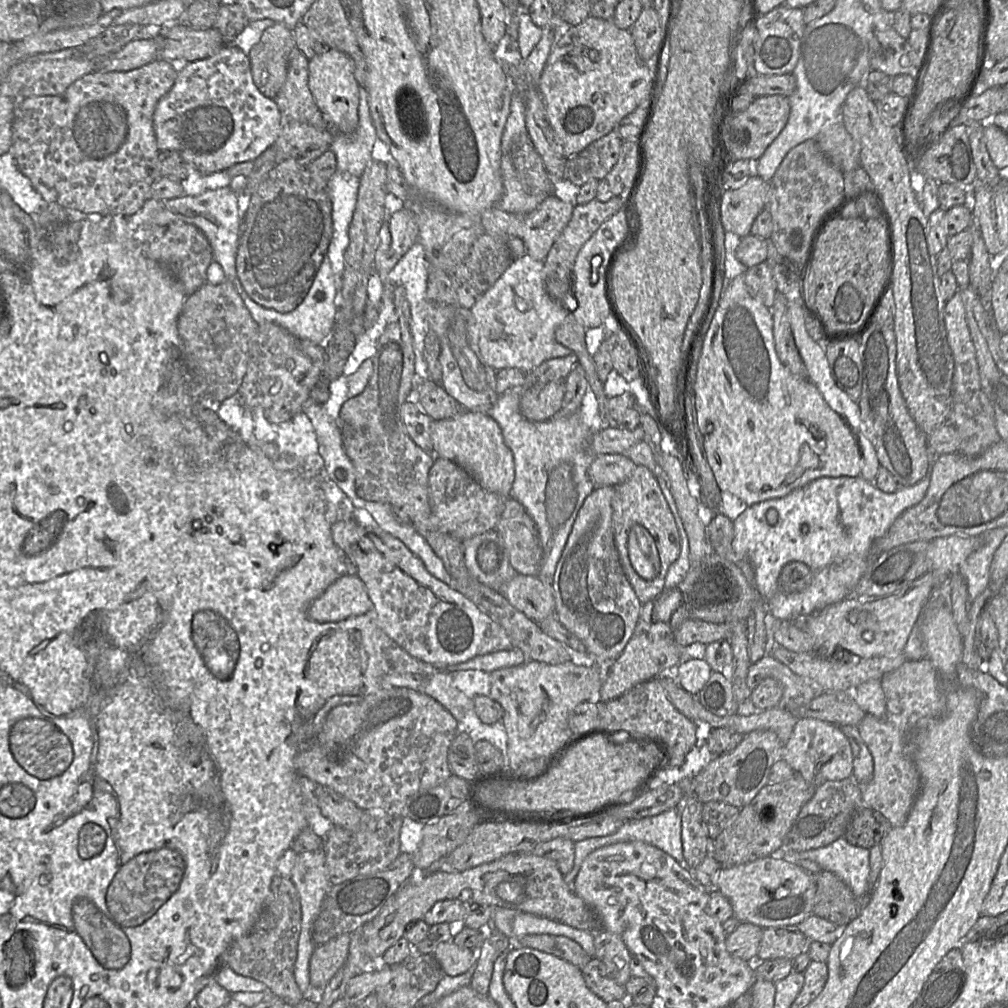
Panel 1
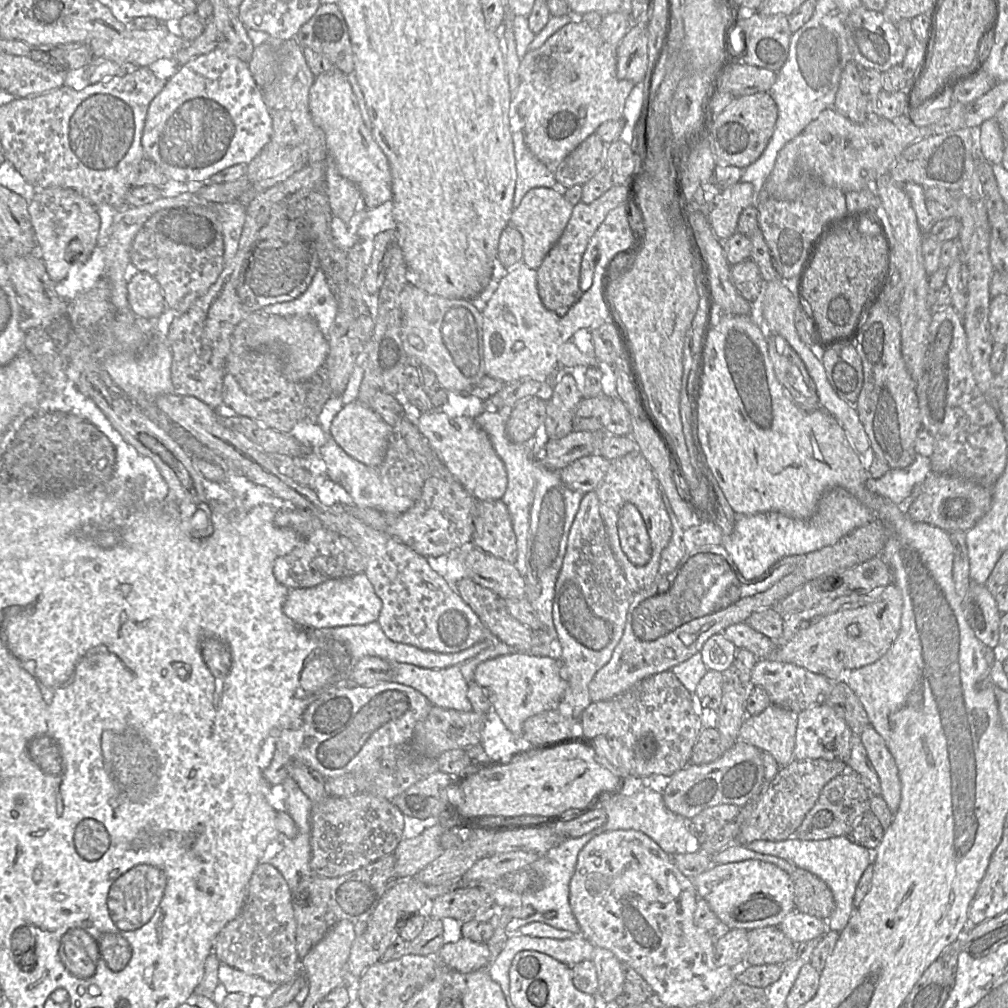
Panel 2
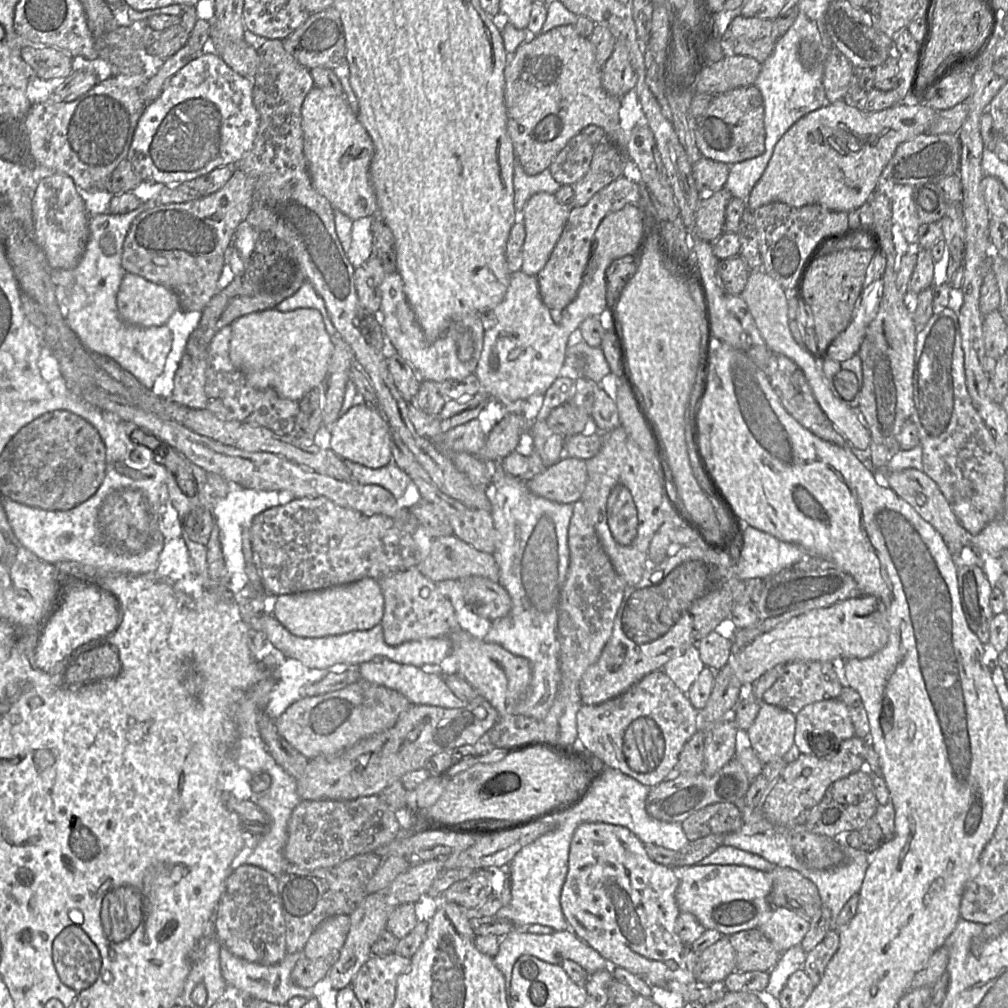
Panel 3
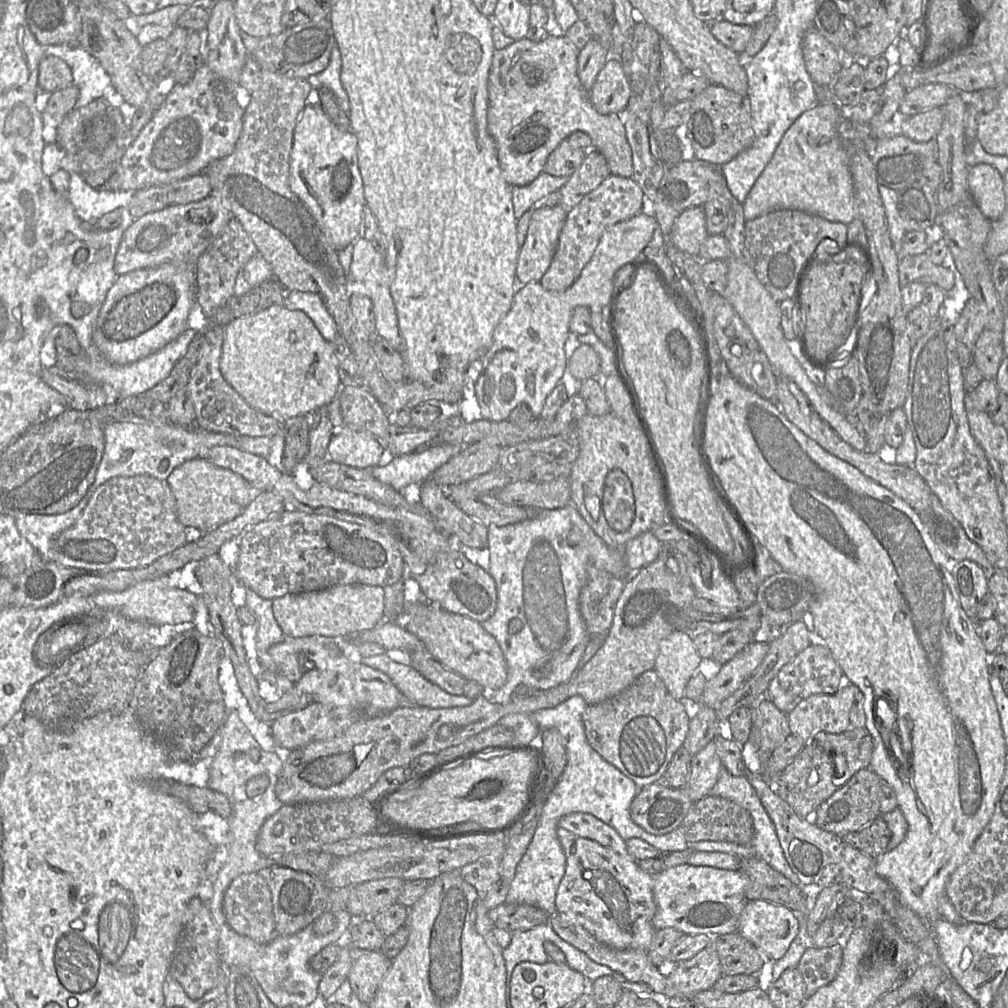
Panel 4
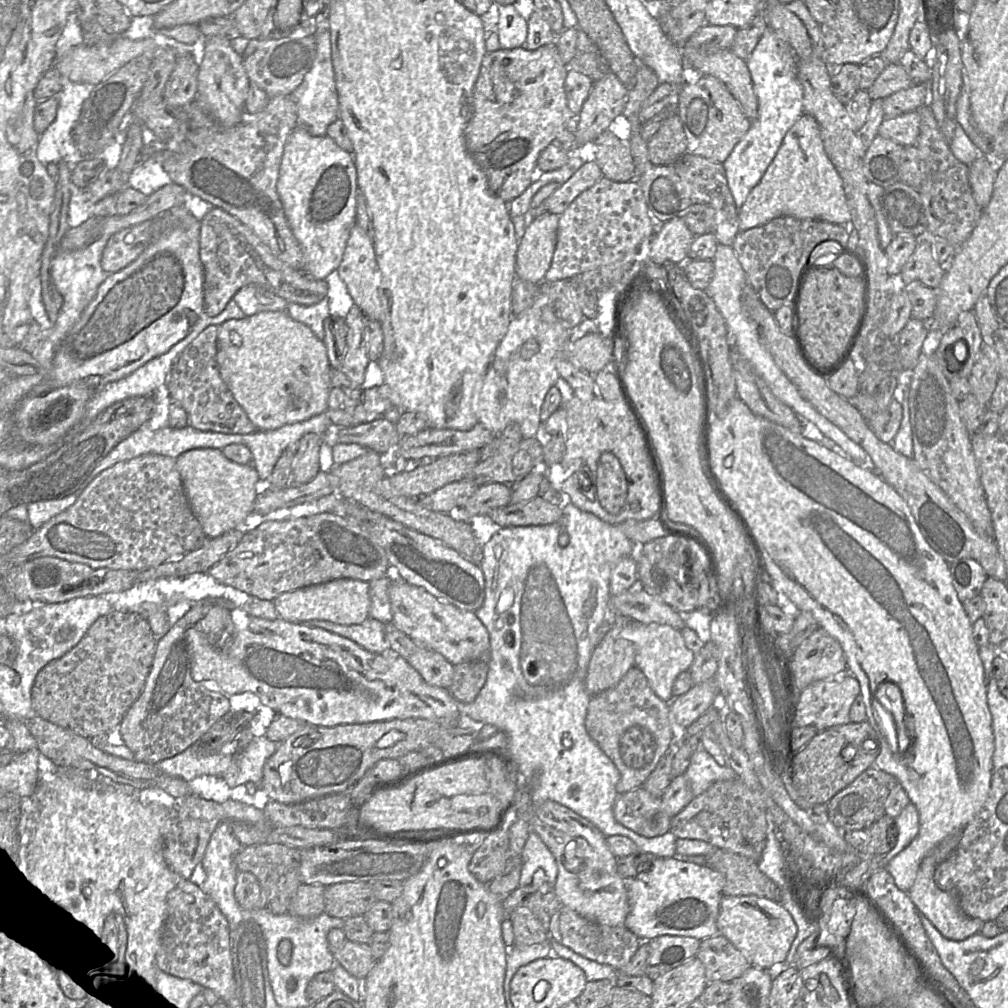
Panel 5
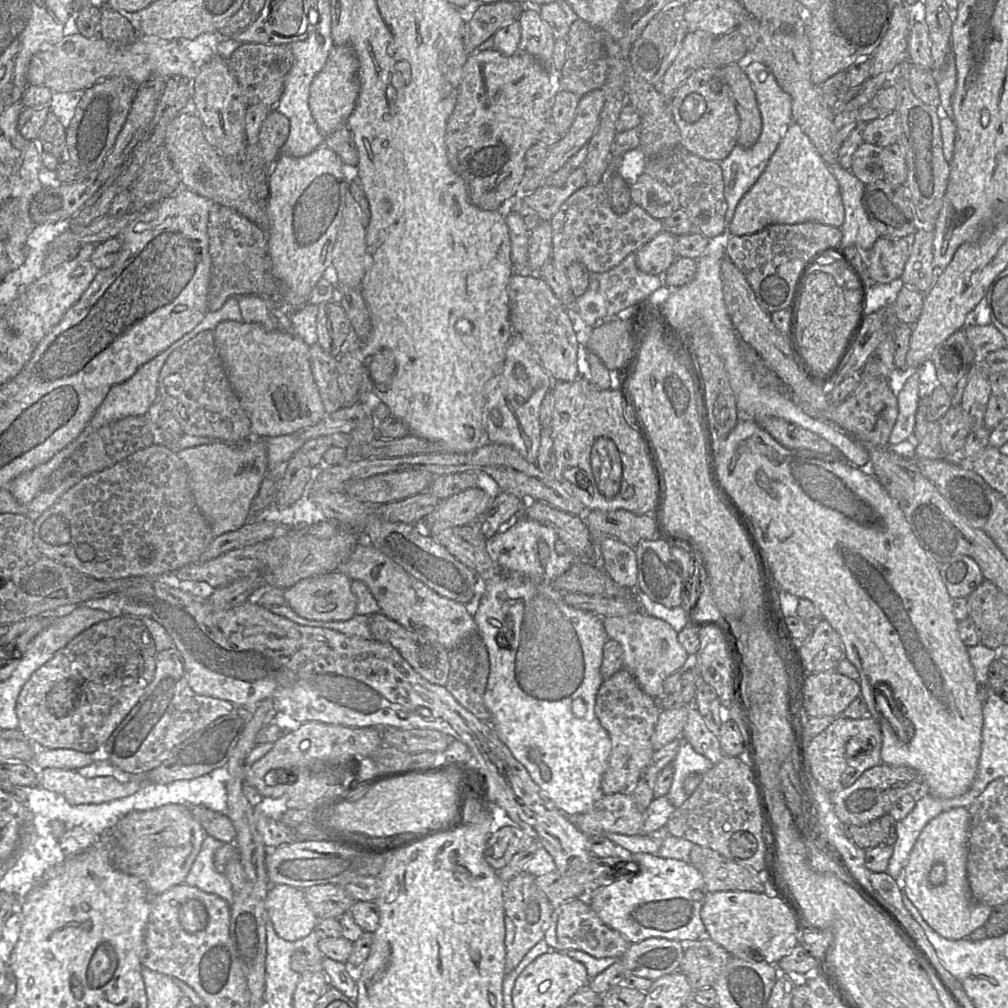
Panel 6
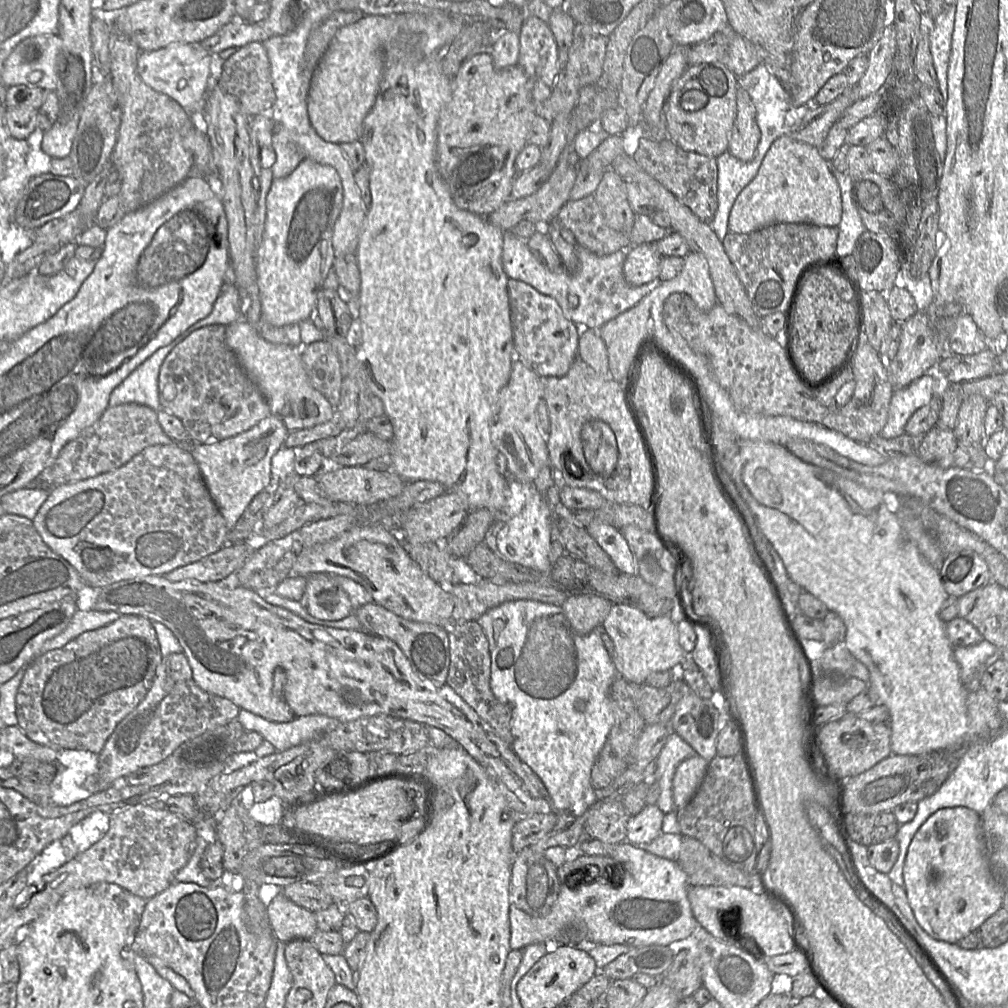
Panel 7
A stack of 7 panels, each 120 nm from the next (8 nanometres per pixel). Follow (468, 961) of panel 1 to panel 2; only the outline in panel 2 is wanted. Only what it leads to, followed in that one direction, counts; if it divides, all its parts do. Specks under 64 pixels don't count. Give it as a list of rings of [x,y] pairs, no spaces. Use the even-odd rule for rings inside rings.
[[[460,938],[457,942],[445,943],[439,950],[438,963],[460,973],[470,973],[487,968],[490,952],[486,943]]]

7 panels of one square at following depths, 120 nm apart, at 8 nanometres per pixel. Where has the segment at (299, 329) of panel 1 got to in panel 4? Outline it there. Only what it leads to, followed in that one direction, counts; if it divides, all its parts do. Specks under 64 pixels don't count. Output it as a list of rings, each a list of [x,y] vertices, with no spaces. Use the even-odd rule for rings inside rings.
[[[290,291],[286,293],[281,305],[288,310],[303,311],[325,340],[331,342],[338,335],[336,323],[318,295],[311,292]]]

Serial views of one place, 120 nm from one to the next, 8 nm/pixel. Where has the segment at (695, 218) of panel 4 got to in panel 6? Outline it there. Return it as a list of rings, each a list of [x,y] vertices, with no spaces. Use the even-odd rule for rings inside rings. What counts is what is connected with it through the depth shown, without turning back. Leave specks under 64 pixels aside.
[[[662,230],[636,251],[636,265],[644,273],[662,276],[676,260],[676,236]]]

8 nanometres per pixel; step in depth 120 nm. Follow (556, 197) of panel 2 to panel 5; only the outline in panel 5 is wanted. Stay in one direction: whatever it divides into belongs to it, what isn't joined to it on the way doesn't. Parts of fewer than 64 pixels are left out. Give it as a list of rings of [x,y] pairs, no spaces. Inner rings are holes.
[[[560,215],[541,216],[526,227],[516,253],[516,277],[532,283],[545,280],[557,243]]]

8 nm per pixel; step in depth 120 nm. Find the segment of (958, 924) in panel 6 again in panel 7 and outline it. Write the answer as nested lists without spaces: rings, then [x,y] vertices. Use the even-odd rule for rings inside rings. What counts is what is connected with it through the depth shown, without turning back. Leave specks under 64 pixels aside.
[[[967,807],[941,808],[915,833],[903,869],[904,888],[914,916],[931,937],[958,943],[1002,907],[1006,889],[991,873],[981,816]],[[931,873],[938,873],[934,880]]]

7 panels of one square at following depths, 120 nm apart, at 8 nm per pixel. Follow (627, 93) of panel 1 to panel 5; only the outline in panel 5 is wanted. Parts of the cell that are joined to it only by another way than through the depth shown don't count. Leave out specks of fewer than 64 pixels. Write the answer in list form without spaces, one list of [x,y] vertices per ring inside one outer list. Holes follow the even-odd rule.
[[[554,42],[528,50],[523,46],[487,52],[473,88],[473,113],[464,130],[468,152],[486,174],[490,191],[505,202],[511,202],[532,183],[537,159],[562,130],[575,131],[578,114],[568,107],[564,83],[567,64]],[[605,129],[594,142],[597,146],[595,161],[604,177],[616,182],[626,182],[634,178],[634,162],[628,140],[622,140]]]

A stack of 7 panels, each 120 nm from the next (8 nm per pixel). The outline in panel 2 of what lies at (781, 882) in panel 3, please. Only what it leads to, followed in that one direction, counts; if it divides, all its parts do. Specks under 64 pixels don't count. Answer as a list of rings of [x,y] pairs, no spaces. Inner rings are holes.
[[[796,868],[789,874],[793,885],[794,910],[827,921],[835,908],[829,886],[813,873]]]

